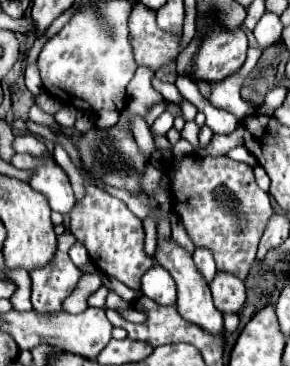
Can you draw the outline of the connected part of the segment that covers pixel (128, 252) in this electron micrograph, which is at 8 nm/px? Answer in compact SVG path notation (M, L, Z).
M86 183L86 195L76 203L70 217L70 231L88 249L94 267L106 277L114 277L132 289L140 289L140 279L154 265L154 259L144 251L142 221L126 207L126 203L108 195L100 187Z

